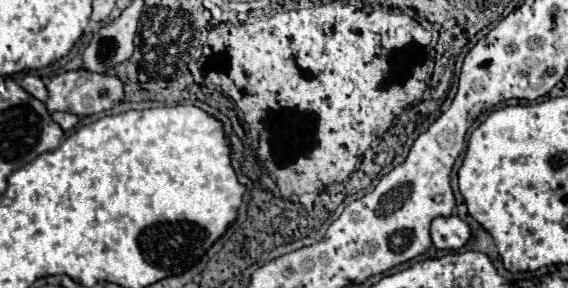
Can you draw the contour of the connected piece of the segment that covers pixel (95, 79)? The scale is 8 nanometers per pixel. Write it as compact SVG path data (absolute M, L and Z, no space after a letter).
M87 69L67 71L63 75L57 75L57 77L51 79L47 89L49 89L49 99L47 99L45 105L47 105L49 111L69 111L69 113L79 115L79 117L109 111L125 95L123 81L117 75L93 73L93 71L87 71Z

